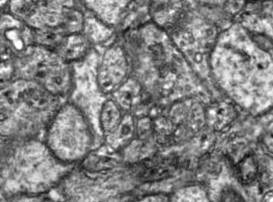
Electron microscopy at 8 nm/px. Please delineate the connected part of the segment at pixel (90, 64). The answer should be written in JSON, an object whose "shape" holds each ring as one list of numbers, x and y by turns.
{"shape":[[91,45,82,58,69,62,72,88,67,95,67,101,82,112,88,123,92,138,89,151,98,149,105,142,100,115,110,94,104,94,98,84,101,49,102,46]]}

